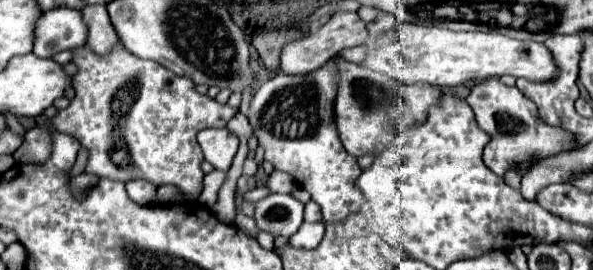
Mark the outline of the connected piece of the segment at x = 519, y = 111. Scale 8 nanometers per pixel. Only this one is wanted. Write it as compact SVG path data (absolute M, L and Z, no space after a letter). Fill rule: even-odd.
M498 77L474 83L466 101L474 109L478 125L490 135L490 143L484 147L484 163L500 177L504 175L506 169L514 165L520 165L520 169L526 171L528 159L532 157L544 159L564 149L576 149L566 131L558 131L556 127L546 127L546 123L538 119L538 109L534 101L530 101L518 87L504 85Z

